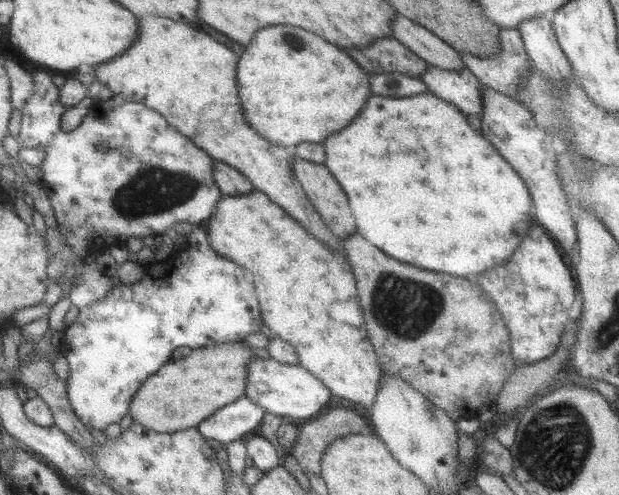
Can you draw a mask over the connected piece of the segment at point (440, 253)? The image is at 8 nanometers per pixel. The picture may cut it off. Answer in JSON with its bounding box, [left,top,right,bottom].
[322,92,535,278]

